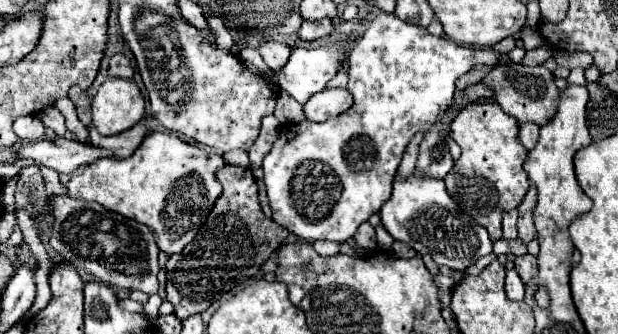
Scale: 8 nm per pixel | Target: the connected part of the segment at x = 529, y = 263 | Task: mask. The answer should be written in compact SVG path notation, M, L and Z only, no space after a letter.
M526 253L522 257L516 257L514 259L514 265L516 265L516 271L518 275L522 277L522 281L528 285L528 281L532 281L532 277L538 273L538 261L534 255Z

